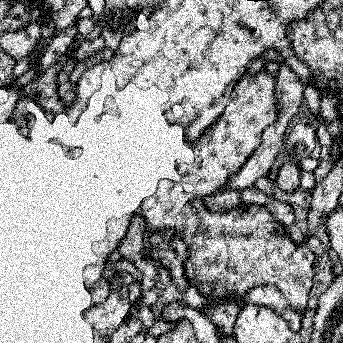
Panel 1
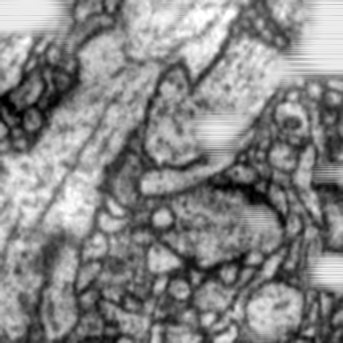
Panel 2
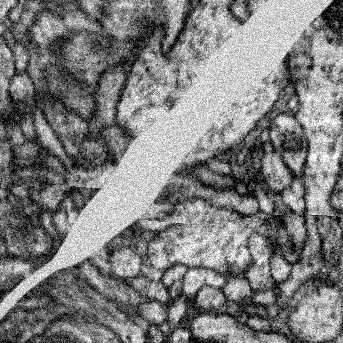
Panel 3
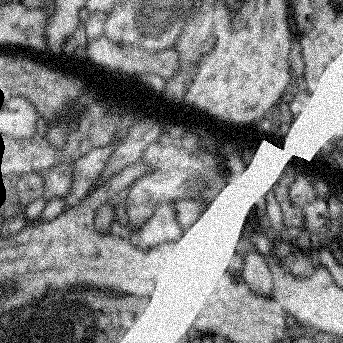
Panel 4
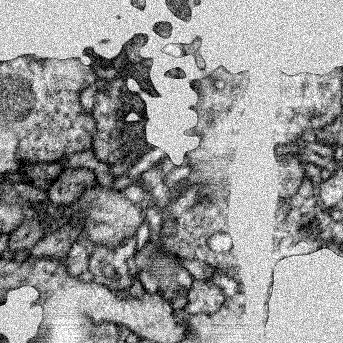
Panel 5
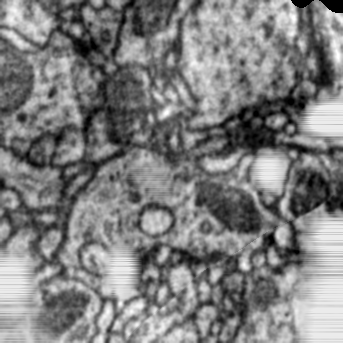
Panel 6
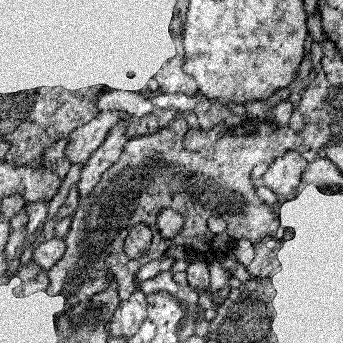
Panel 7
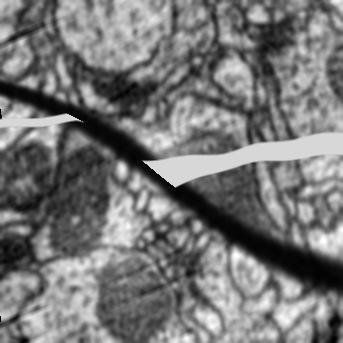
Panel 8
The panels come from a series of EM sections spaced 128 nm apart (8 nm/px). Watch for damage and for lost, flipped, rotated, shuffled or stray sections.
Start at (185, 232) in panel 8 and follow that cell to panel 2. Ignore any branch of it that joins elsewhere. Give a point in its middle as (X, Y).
(180, 289)

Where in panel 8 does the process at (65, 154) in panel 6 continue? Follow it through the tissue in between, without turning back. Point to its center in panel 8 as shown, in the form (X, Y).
(232, 74)

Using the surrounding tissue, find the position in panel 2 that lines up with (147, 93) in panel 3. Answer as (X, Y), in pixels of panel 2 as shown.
(178, 107)

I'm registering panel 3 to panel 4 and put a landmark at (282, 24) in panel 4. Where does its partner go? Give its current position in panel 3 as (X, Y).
(241, 10)

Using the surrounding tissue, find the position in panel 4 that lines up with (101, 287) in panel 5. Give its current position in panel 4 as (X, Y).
(122, 245)

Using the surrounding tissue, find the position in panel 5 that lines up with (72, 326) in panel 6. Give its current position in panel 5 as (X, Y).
(89, 341)

